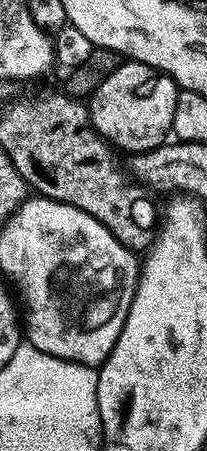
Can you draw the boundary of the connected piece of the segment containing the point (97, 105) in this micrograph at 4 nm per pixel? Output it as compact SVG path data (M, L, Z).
M124 60L117 67L117 71L113 71L113 75L109 75L109 79L105 79L105 83L101 83L101 87L97 87L97 91L91 94L89 98L91 125L108 145L116 150L124 149L124 154L149 152L168 140L179 90L179 86L169 75L140 61Z

